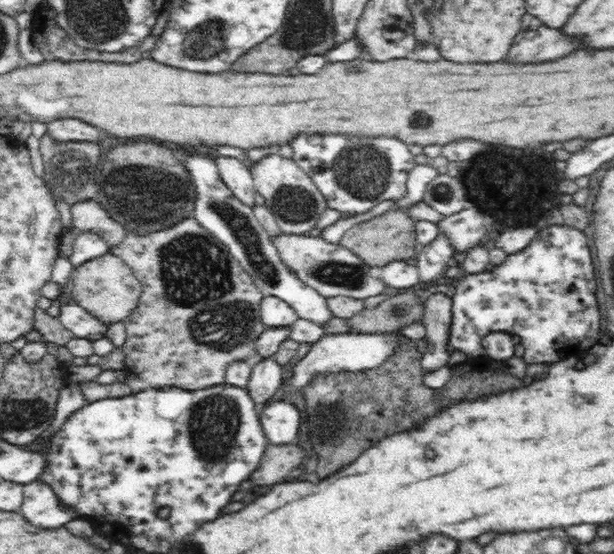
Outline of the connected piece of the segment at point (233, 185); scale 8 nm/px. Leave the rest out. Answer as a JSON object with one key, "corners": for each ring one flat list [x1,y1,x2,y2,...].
{"corners":[[217,156,217,169,225,185,245,205,255,205,255,186,252,183,250,169,237,158]]}

